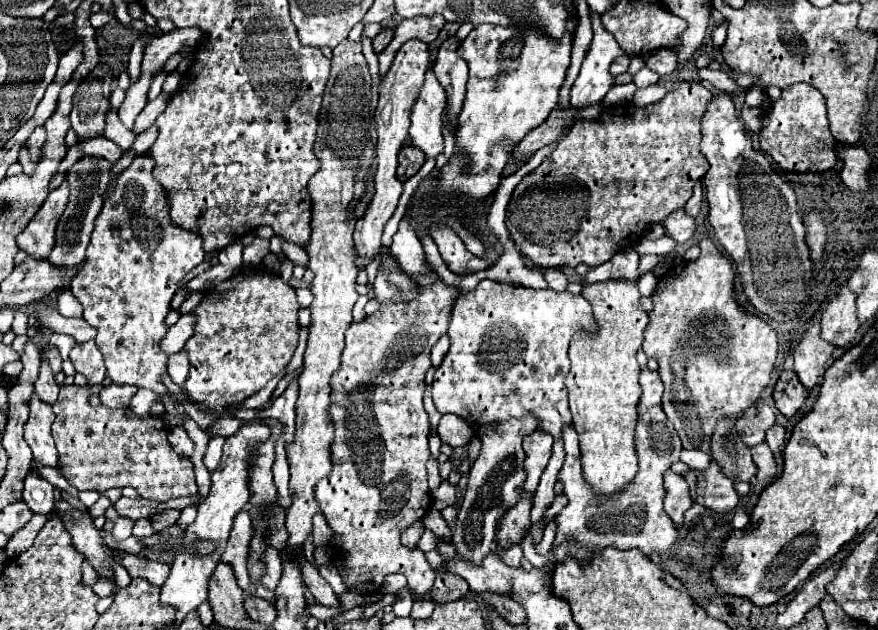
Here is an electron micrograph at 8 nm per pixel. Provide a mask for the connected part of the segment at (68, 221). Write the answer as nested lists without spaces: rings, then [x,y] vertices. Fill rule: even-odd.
[[[85,155],[81,161],[75,163],[75,167],[69,169],[69,185],[71,185],[71,195],[67,209],[63,211],[63,217],[57,225],[57,235],[55,235],[55,247],[49,255],[49,261],[53,265],[81,265],[85,259],[85,249],[93,231],[95,217],[99,215],[103,201],[101,195],[107,189],[109,183],[109,171],[111,163],[101,157],[89,157]]]

